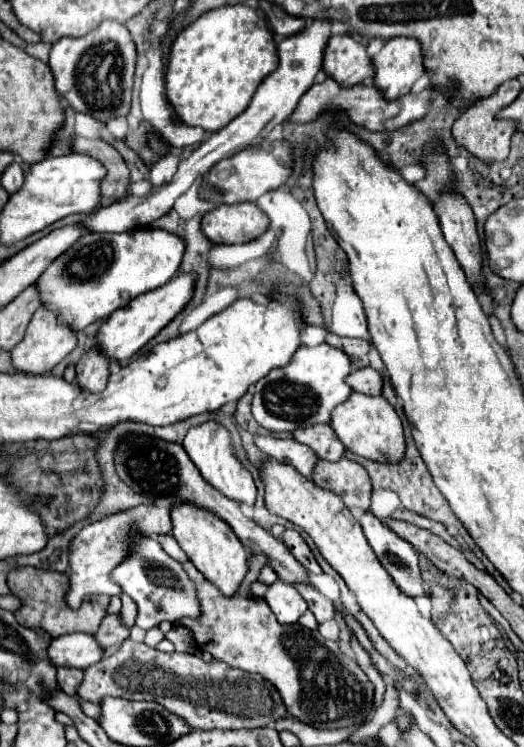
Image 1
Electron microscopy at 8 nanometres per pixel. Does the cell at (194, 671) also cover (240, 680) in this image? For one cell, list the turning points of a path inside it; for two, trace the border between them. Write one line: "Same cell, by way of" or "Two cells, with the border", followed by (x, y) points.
Same cell, by way of (216, 690)

